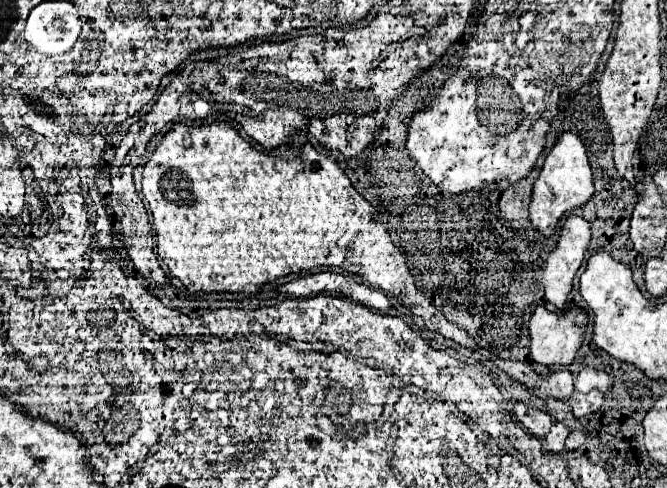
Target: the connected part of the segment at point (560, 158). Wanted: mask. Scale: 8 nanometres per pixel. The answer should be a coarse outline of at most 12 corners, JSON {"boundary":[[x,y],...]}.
{"boundary":[[564,132],[534,182],[530,222],[552,236],[594,196],[578,136]]}

